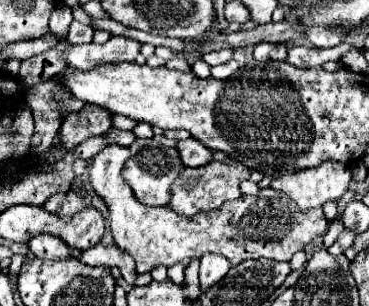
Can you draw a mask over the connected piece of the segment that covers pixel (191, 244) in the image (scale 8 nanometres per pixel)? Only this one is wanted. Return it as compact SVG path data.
M108 144L104 150L100 150L92 160L90 160L90 184L94 188L94 192L98 196L104 198L106 206L108 206L108 212L110 212L110 228L112 228L112 234L114 234L114 242L132 254L132 258L136 260L136 270L142 274L142 272L150 272L152 268L156 266L174 266L176 262L184 262L188 264L190 258L200 258L202 254L206 252L218 252L218 254L224 254L232 266L248 260L248 258L254 258L254 260L260 260L260 258L270 258L270 260L286 260L290 262L290 258L302 250L308 242L312 242L316 236L322 236L326 234L328 230L328 220L322 212L322 208L310 208L308 212L302 212L298 210L296 202L290 200L290 196L274 190L274 188L264 188L260 190L258 196L240 196L238 200L230 200L230 202L224 202L224 206L216 208L216 210L208 210L208 212L200 212L196 216L182 216L182 214L176 214L172 208L164 206L164 208L148 208L148 206L142 206L136 198L134 198L134 192L132 188L126 184L126 180L122 178L122 168L124 168L124 162L130 158L130 150L126 146L114 146L114 144Z

